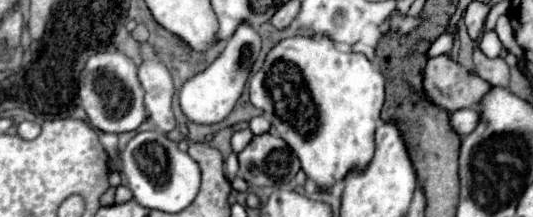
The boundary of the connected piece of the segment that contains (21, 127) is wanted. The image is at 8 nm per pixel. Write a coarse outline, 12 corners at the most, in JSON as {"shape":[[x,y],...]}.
{"shape":[[34,121],[18,123],[16,135],[34,139],[40,133],[40,125]]}

